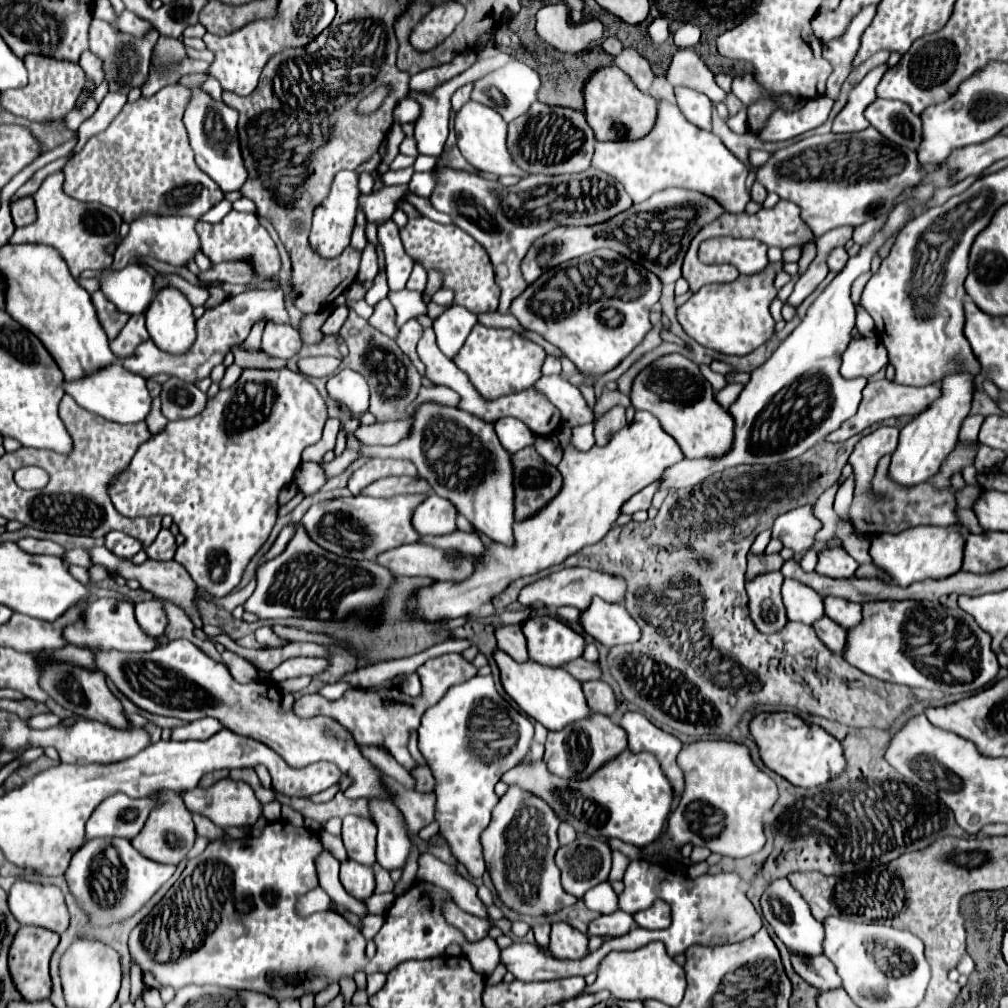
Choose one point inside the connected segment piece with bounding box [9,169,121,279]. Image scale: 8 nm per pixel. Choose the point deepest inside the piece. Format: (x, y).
(79, 231)

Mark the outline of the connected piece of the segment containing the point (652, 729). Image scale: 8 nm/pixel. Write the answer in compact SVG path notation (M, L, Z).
M637 711L625 713L621 719L621 727L627 731L629 751L653 753L659 759L663 773L675 787L675 797L679 797L685 787L685 775L677 765L677 755L683 749L683 743L675 735L655 727L643 713Z

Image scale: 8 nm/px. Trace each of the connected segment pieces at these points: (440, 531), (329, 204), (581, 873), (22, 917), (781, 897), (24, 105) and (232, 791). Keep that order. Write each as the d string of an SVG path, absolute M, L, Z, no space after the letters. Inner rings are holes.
M429 495L417 509L415 509L415 531L419 535L449 535L457 531L457 507L439 495Z
M339 171L335 175L329 197L315 209L313 229L311 229L311 235L309 235L311 247L315 251L319 251L323 257L335 257L349 245L353 227L355 227L355 213L357 213L359 195L361 193L359 193L359 175L357 175L357 171Z
M583 835L569 845L561 845L555 863L561 871L563 889L579 899L591 887L609 879L611 849L605 841Z
M15 881L9 891L9 909L21 925L45 927L63 933L69 927L69 911L59 887Z
M777 879L773 881L767 891L761 897L761 915L763 919L767 919L771 923L771 927L775 929L777 937L787 945L787 949L801 957L801 959L809 959L815 955L823 955L823 941L825 941L825 927L823 923L819 923L811 911L809 905L805 903L805 899L789 885L787 879Z
M27 55L27 71L29 71L29 85L25 89L15 89L15 91L3 91L1 105L11 111L13 115L25 117L29 121L39 119L61 119L71 107L75 105L81 89L83 89L83 79L85 73L79 65L67 63L67 61L57 61L57 59L43 59L41 55Z
M221 779L211 789L195 787L183 793L183 801L193 813L207 815L219 827L253 825L261 815L261 803L255 791L243 781Z

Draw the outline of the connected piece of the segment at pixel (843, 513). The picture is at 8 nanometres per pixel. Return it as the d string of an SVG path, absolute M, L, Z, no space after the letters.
M847 475L847 479L841 483L837 495L835 495L835 513L845 521L851 523L849 519L849 509L851 509L851 501L853 501L853 475Z

